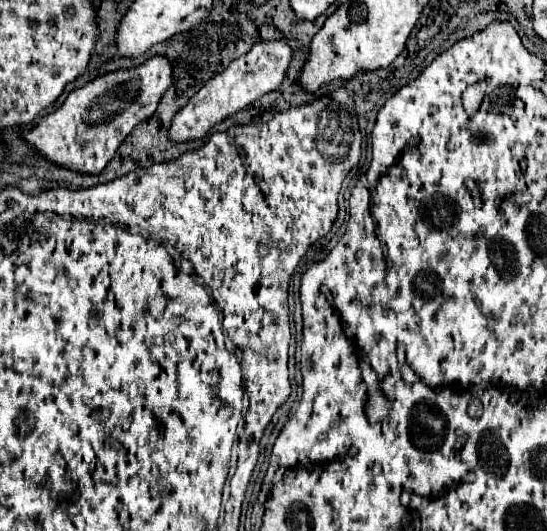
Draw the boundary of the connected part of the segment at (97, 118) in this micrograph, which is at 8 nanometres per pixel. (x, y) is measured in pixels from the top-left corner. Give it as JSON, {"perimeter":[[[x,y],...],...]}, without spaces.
{"perimeter":[[[152,56],[144,64],[128,70],[120,78],[120,70],[108,72],[104,76],[98,76],[90,84],[86,84],[80,90],[74,90],[68,94],[66,102],[56,110],[46,114],[30,132],[24,132],[24,138],[28,144],[32,144],[40,154],[44,154],[48,160],[56,162],[58,166],[70,168],[70,170],[80,170],[88,174],[100,174],[106,164],[116,156],[116,150],[120,144],[126,140],[126,136],[146,118],[154,116],[162,96],[166,90],[176,86],[176,76],[174,76],[174,62],[168,60],[166,56]]]}

